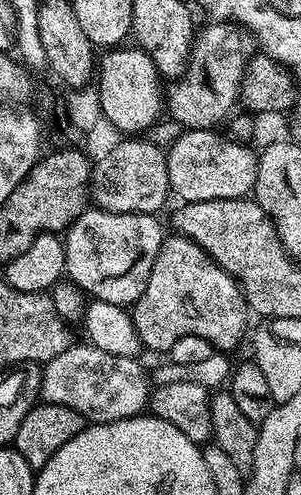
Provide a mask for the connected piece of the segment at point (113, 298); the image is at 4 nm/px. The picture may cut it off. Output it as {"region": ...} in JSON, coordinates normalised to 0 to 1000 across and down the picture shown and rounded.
{"region":[[[326,420],[279,424],[272,436],[223,459],[206,483],[219,560],[319,610],[432,620],[468,590],[482,590],[508,525],[522,525],[522,509],[542,499],[548,467],[528,459],[528,444],[512,432],[379,432]]]}

